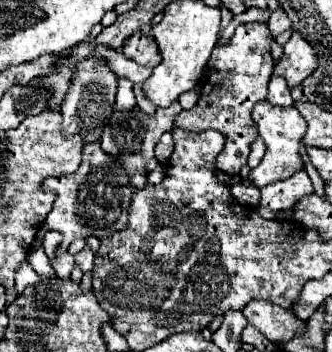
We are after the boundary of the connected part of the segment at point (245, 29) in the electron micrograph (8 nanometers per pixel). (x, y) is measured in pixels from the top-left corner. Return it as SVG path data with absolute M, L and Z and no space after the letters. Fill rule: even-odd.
M246 23L238 25L236 33L228 43L218 43L210 55L208 77L202 83L200 97L190 111L182 111L174 119L174 127L186 133L198 133L216 129L226 137L224 149L216 159L216 167L230 177L240 177L240 169L246 165L250 155L250 145L258 137L258 125L252 119L252 109L266 101L268 81L272 77L274 59L270 55L272 35L266 23Z

